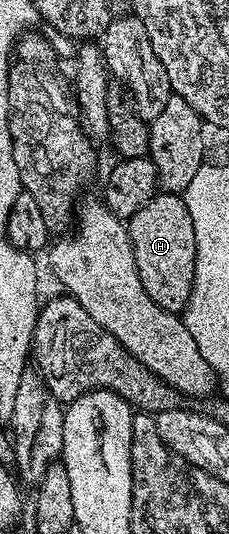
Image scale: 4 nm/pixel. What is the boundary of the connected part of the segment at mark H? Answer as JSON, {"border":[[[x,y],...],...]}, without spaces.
{"border":[[[167,192],[157,193],[134,216],[127,219],[128,235],[134,248],[134,260],[148,295],[162,308],[183,311],[192,295],[192,281],[196,267],[196,237],[190,212],[183,197]]]}

